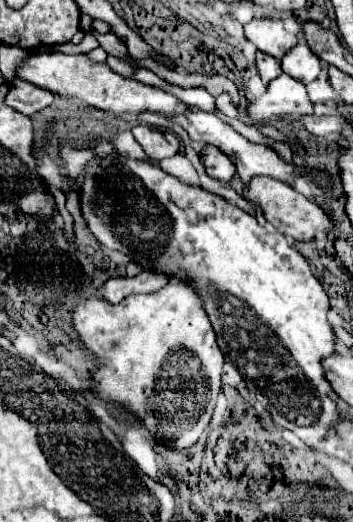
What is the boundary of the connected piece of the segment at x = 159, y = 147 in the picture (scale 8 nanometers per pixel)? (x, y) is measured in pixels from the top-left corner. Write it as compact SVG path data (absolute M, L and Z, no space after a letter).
M134 126L132 134L136 138L136 142L144 148L144 152L148 154L150 160L160 162L164 158L170 158L178 152L178 138L174 132L170 130L158 130L152 126Z

